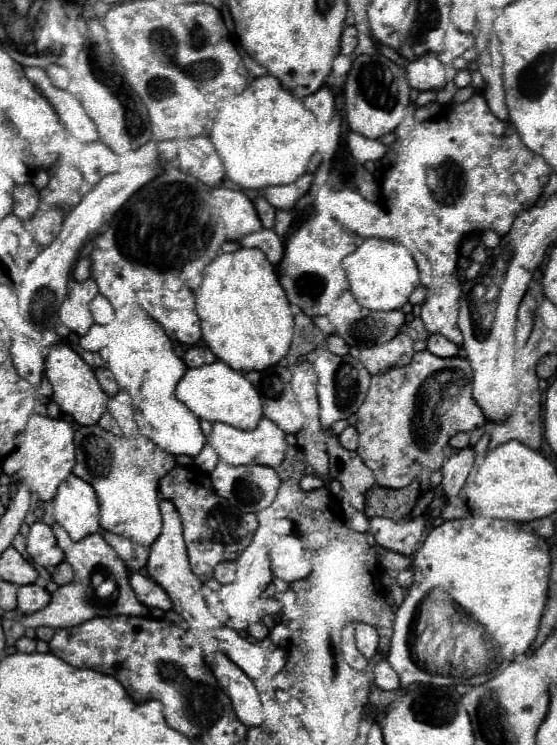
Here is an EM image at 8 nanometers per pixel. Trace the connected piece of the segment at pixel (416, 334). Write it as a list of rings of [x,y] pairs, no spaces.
[[[415,317],[409,325],[405,325],[405,331],[411,339],[427,339],[429,337],[429,333],[427,333],[427,329],[419,317]]]

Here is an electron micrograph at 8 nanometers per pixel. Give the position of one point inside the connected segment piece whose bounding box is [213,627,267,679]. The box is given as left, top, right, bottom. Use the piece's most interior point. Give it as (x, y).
(251, 657)

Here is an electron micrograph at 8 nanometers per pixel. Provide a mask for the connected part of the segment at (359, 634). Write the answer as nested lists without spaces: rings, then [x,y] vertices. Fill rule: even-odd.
[[[357,623],[355,625],[355,639],[357,639],[357,649],[367,659],[371,659],[377,651],[377,645],[379,645],[379,635],[377,635],[375,627],[367,625],[367,623]]]

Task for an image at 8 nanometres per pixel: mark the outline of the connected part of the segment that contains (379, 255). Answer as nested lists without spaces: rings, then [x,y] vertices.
[[[377,237],[364,239],[351,255],[343,259],[343,269],[347,273],[351,293],[355,295],[359,305],[371,311],[401,309],[409,301],[413,289],[419,285],[415,259],[411,257],[409,249],[399,241],[387,241]]]

